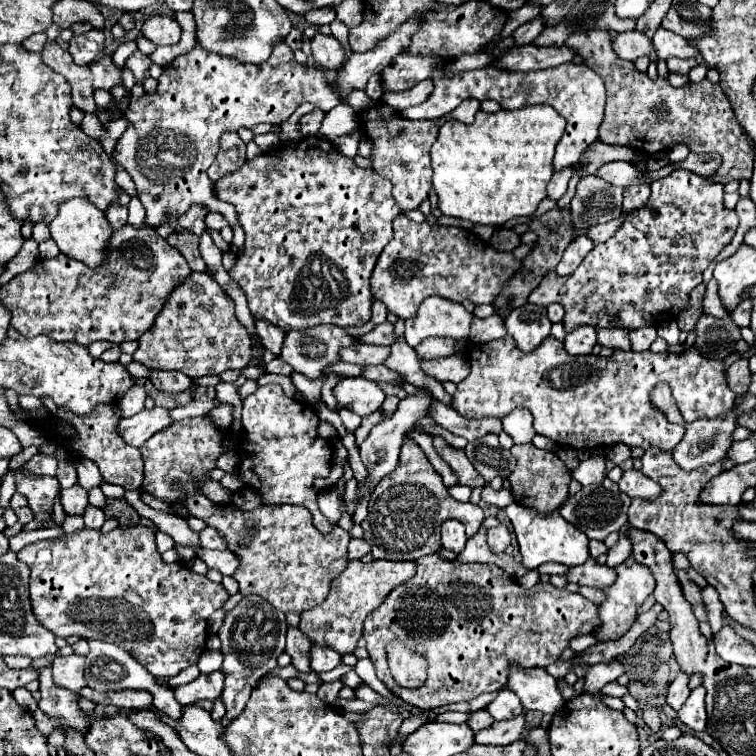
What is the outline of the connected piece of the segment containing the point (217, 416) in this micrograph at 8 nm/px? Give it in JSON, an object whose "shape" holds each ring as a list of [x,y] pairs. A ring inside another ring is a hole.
{"shape":[[[222,404],[222,407],[210,411],[210,417],[212,417],[216,423],[220,423],[224,429],[228,430],[233,422],[232,410],[232,405]]]}

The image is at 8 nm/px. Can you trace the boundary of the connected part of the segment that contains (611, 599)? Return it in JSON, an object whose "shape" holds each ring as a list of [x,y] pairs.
{"shape":[[[628,557],[624,563],[620,563],[616,567],[616,581],[610,587],[602,587],[600,591],[606,595],[606,599],[596,605],[598,607],[598,617],[600,617],[600,627],[596,627],[592,631],[592,635],[596,637],[598,643],[616,641],[632,627],[632,623],[636,621],[640,605],[654,591],[654,575],[646,565],[640,565],[638,561]]]}

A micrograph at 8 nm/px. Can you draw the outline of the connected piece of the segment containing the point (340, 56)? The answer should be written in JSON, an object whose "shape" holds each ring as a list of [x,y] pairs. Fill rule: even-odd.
{"shape":[[[316,30],[314,39],[310,40],[312,57],[322,69],[336,69],[338,63],[344,63],[344,47],[334,39]]]}

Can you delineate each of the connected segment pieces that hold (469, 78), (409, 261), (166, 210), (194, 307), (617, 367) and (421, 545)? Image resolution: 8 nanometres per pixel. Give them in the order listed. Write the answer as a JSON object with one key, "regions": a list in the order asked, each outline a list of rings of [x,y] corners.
{"regions":[[[[562,63],[558,67],[542,69],[542,71],[498,71],[498,67],[490,65],[484,69],[472,69],[464,73],[446,73],[446,65],[434,67],[432,71],[434,91],[432,95],[416,105],[402,111],[406,119],[438,119],[442,115],[448,115],[452,109],[456,109],[466,99],[494,99],[500,103],[502,109],[520,109],[526,105],[538,105],[546,103],[552,105],[564,119],[566,119],[566,131],[562,139],[556,145],[556,155],[552,169],[554,173],[564,169],[576,169],[586,149],[598,139],[598,127],[604,119],[604,103],[606,103],[606,89],[602,77],[576,63]]],[[[398,215],[394,219],[394,237],[388,247],[380,253],[378,263],[374,267],[374,275],[370,277],[370,291],[372,295],[382,301],[388,313],[394,313],[400,319],[412,319],[418,311],[418,303],[432,295],[442,299],[458,301],[470,299],[474,305],[492,303],[494,297],[500,293],[502,283],[514,275],[520,261],[512,257],[512,253],[502,253],[488,247],[476,233],[464,231],[460,227],[446,227],[446,225],[430,225],[430,223],[414,223],[406,215]]],[[[286,43],[274,47],[270,59],[260,65],[238,63],[234,59],[204,51],[198,45],[188,55],[176,57],[170,65],[164,67],[164,73],[158,79],[156,93],[144,95],[140,99],[130,99],[130,105],[126,109],[126,117],[130,123],[126,133],[116,141],[114,149],[114,159],[128,171],[128,175],[136,183],[138,197],[146,209],[146,223],[156,229],[164,225],[170,217],[178,219],[192,205],[208,205],[212,211],[222,213],[230,227],[238,225],[238,215],[234,207],[216,199],[214,183],[206,175],[206,169],[212,165],[218,153],[220,135],[224,131],[238,131],[240,127],[252,127],[256,123],[280,125],[304,101],[314,103],[326,113],[340,103],[340,97],[336,91],[332,91],[322,69],[296,63],[292,59],[292,49]]],[[[206,271],[192,273],[168,295],[154,325],[138,341],[136,361],[148,369],[178,369],[188,377],[220,375],[226,369],[242,369],[250,361],[250,335],[234,315],[234,301]]],[[[506,335],[506,337],[498,339],[498,341],[490,341],[490,343],[484,343],[484,345],[472,345],[472,347],[468,347],[468,359],[470,359],[470,365],[472,365],[470,375],[468,375],[464,381],[458,383],[458,389],[456,389],[456,393],[452,395],[452,397],[454,397],[454,409],[456,409],[460,415],[464,415],[464,417],[468,417],[468,419],[504,417],[504,415],[510,413],[514,407],[526,407],[526,409],[532,413],[532,417],[534,417],[534,429],[536,429],[536,433],[546,435],[548,439],[556,441],[558,445],[572,447],[572,449],[594,449],[596,445],[598,445],[598,447],[610,447],[610,445],[616,445],[616,443],[626,443],[626,445],[630,445],[630,447],[642,447],[642,449],[658,447],[658,449],[662,449],[662,451],[672,451],[672,449],[682,441],[682,435],[686,433],[686,427],[684,427],[684,425],[674,425],[674,423],[670,423],[670,421],[666,419],[666,415],[664,415],[660,409],[656,409],[656,407],[652,405],[650,393],[652,393],[652,389],[654,389],[658,383],[668,383],[668,385],[670,385],[672,397],[674,397],[674,401],[676,401],[676,405],[678,405],[678,409],[680,409],[680,413],[682,413],[682,417],[684,417],[686,423],[694,423],[696,419],[716,419],[718,415],[726,415],[726,411],[730,411],[732,405],[734,405],[734,391],[728,387],[728,381],[726,381],[726,365],[724,365],[724,361],[712,359],[712,357],[704,357],[702,353],[698,353],[698,349],[696,349],[694,345],[692,345],[690,349],[682,351],[682,353],[668,353],[668,351],[666,351],[666,353],[652,353],[652,351],[642,351],[642,353],[636,353],[636,351],[614,351],[610,357],[600,357],[600,355],[576,355],[576,357],[574,357],[574,355],[566,353],[564,343],[558,341],[558,339],[554,339],[552,335],[546,337],[546,339],[540,343],[540,347],[538,347],[536,351],[532,351],[532,353],[522,353],[522,351],[516,347],[514,339],[512,339],[510,335]]],[[[408,435],[402,441],[398,467],[376,485],[368,505],[372,505],[372,511],[368,511],[362,521],[364,539],[372,545],[374,559],[388,561],[416,561],[418,557],[436,553],[440,549],[440,525],[444,519],[458,519],[464,523],[468,537],[478,531],[484,519],[478,505],[460,503],[448,495],[442,477],[432,467],[420,445]]]]}

